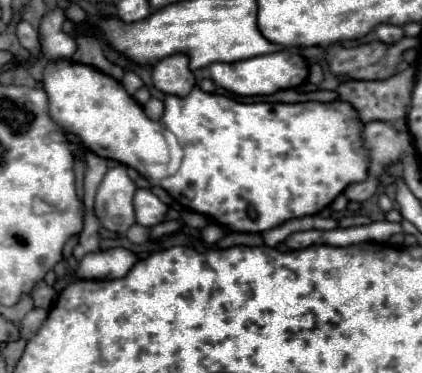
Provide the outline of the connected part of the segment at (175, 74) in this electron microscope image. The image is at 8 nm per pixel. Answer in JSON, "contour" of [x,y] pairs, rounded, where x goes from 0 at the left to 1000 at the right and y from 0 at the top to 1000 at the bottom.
{"contour":[[[410,145],[377,161],[363,182],[363,231],[391,252],[443,257],[462,231],[462,198],[448,188],[443,145]]]}

